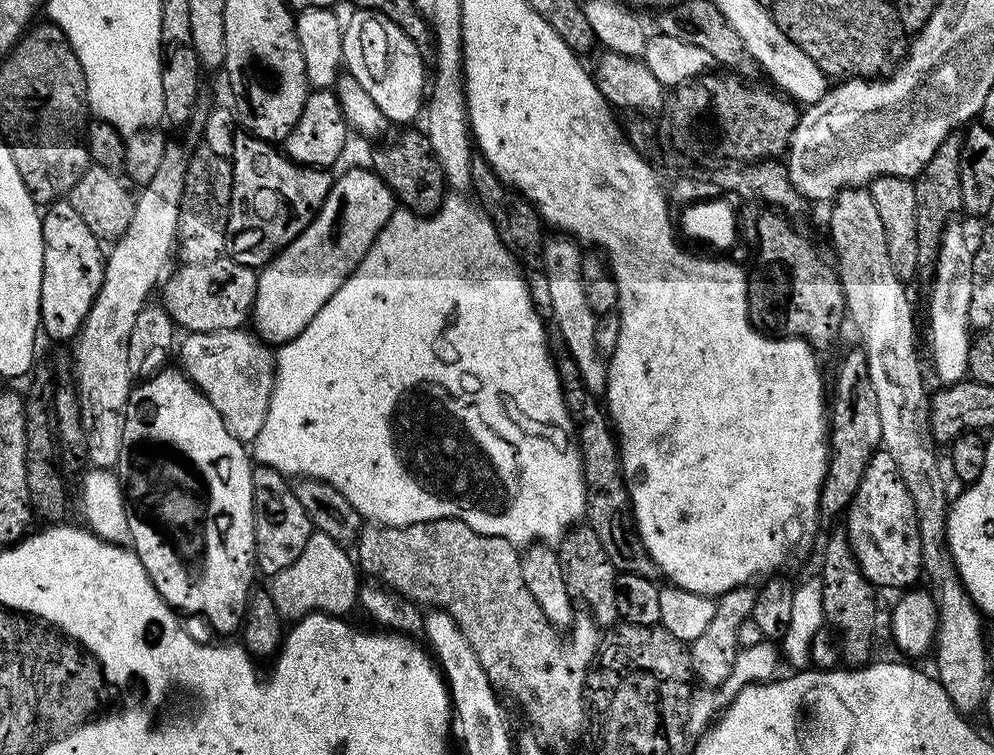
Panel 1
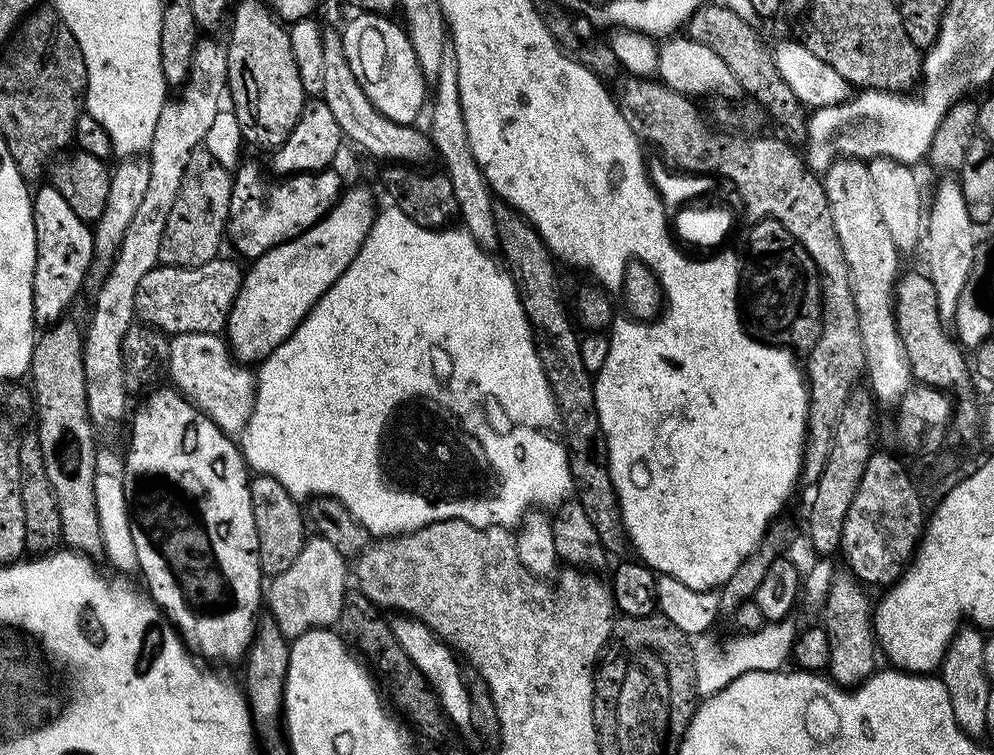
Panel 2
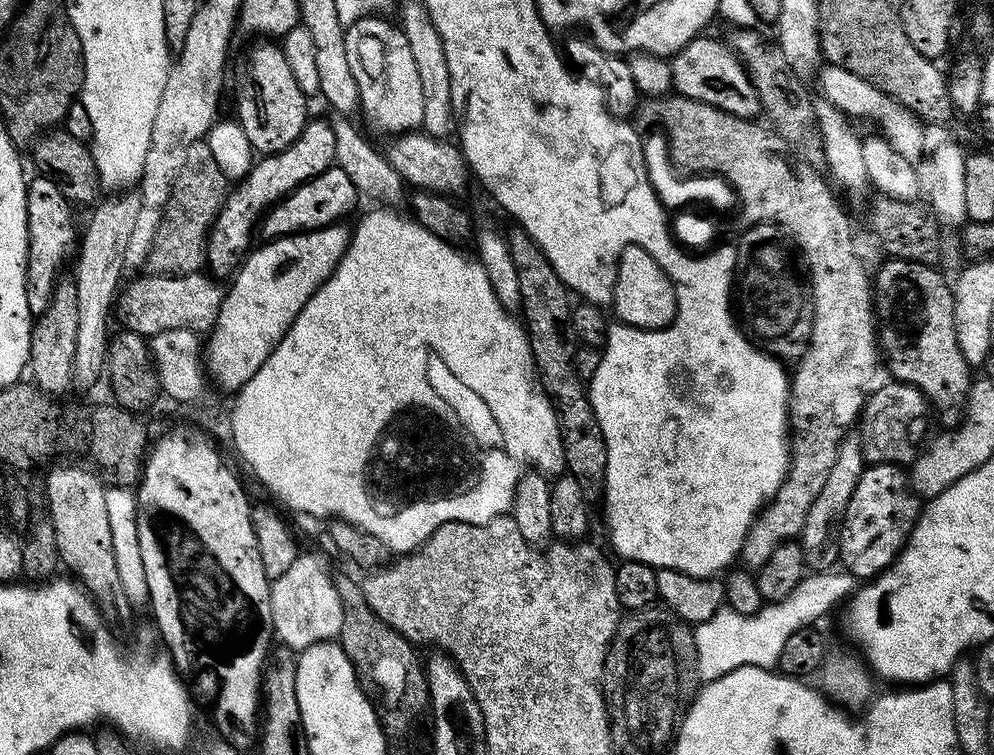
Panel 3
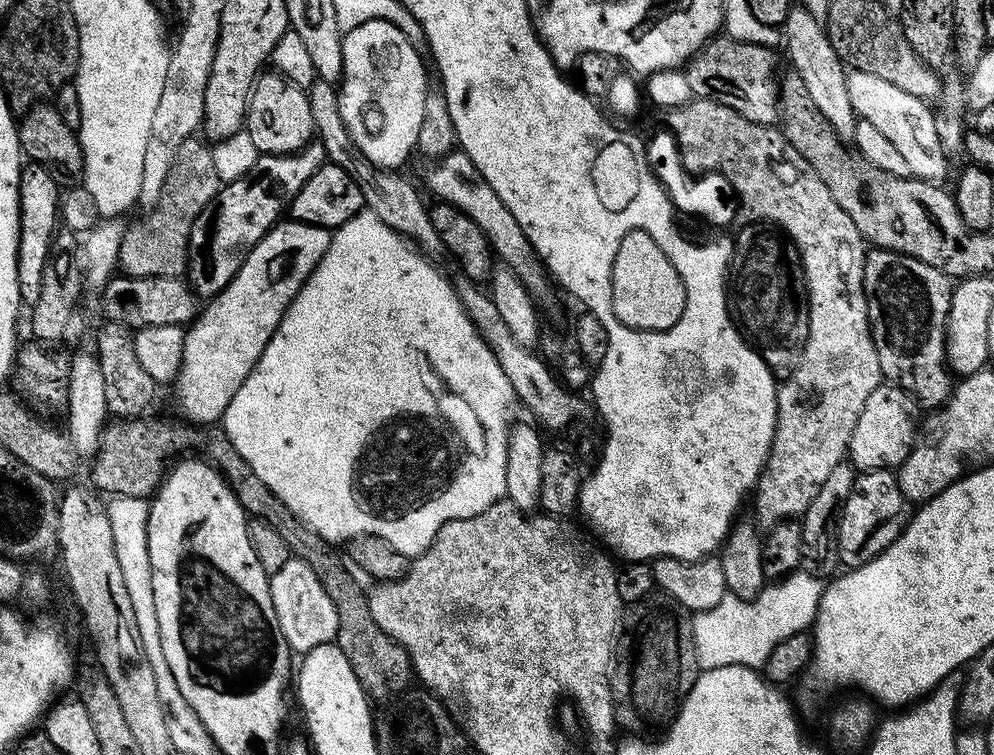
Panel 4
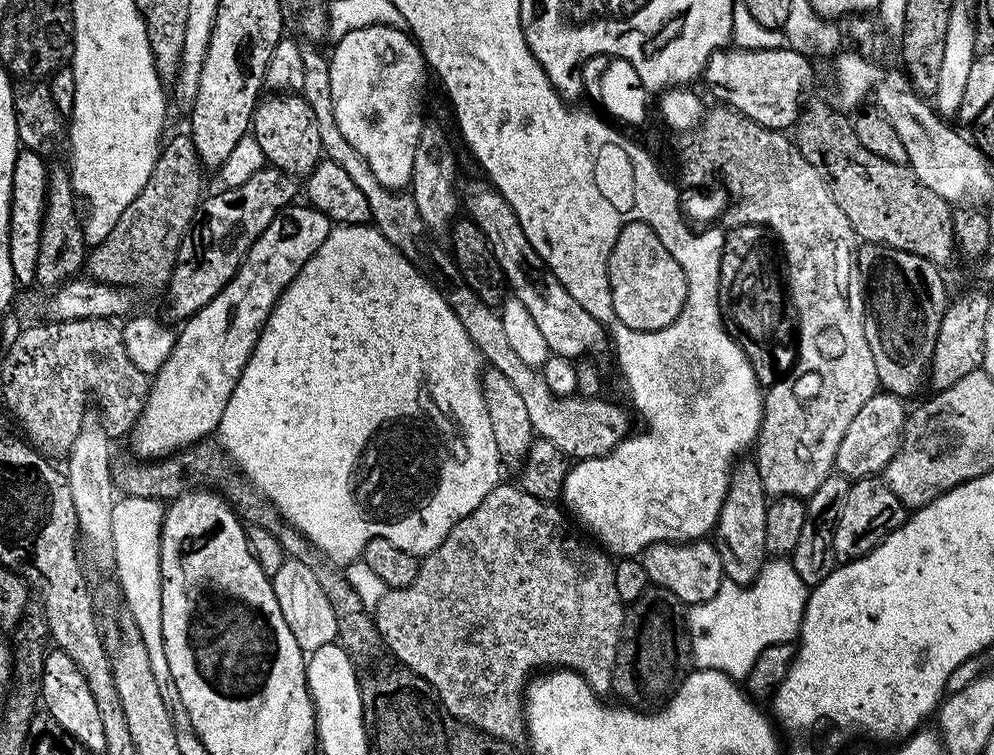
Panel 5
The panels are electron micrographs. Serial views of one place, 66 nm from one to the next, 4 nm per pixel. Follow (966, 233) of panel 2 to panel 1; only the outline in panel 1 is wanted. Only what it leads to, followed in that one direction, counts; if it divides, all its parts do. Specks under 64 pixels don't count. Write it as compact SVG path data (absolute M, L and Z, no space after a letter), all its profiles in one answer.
M949 223L939 246L928 298L928 340L932 343L932 368L941 385L958 384L968 376L970 329L968 314L971 291L974 290L973 247L963 228Z

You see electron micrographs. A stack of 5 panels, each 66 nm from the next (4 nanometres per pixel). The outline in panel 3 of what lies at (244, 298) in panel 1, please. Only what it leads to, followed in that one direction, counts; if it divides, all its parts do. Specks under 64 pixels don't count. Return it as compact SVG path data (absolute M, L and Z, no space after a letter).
M203 271L191 272L185 276L140 275L144 276L130 281L128 285L125 283L119 289L118 299L114 304L115 315L120 315L120 320L124 323L121 325L127 331L136 332L145 338L162 334L162 330L190 328L197 334L212 331L225 294L219 279Z

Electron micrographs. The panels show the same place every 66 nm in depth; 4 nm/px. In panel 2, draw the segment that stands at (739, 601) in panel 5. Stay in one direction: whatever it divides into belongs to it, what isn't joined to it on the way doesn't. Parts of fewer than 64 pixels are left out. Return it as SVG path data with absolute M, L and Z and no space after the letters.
M791 619L765 623L764 628L754 633L740 632L732 636L719 648L712 638L704 638L695 645L696 653L696 690L701 697L713 696L720 692L734 678L751 672L778 672L789 663L792 645L796 643L798 628Z

